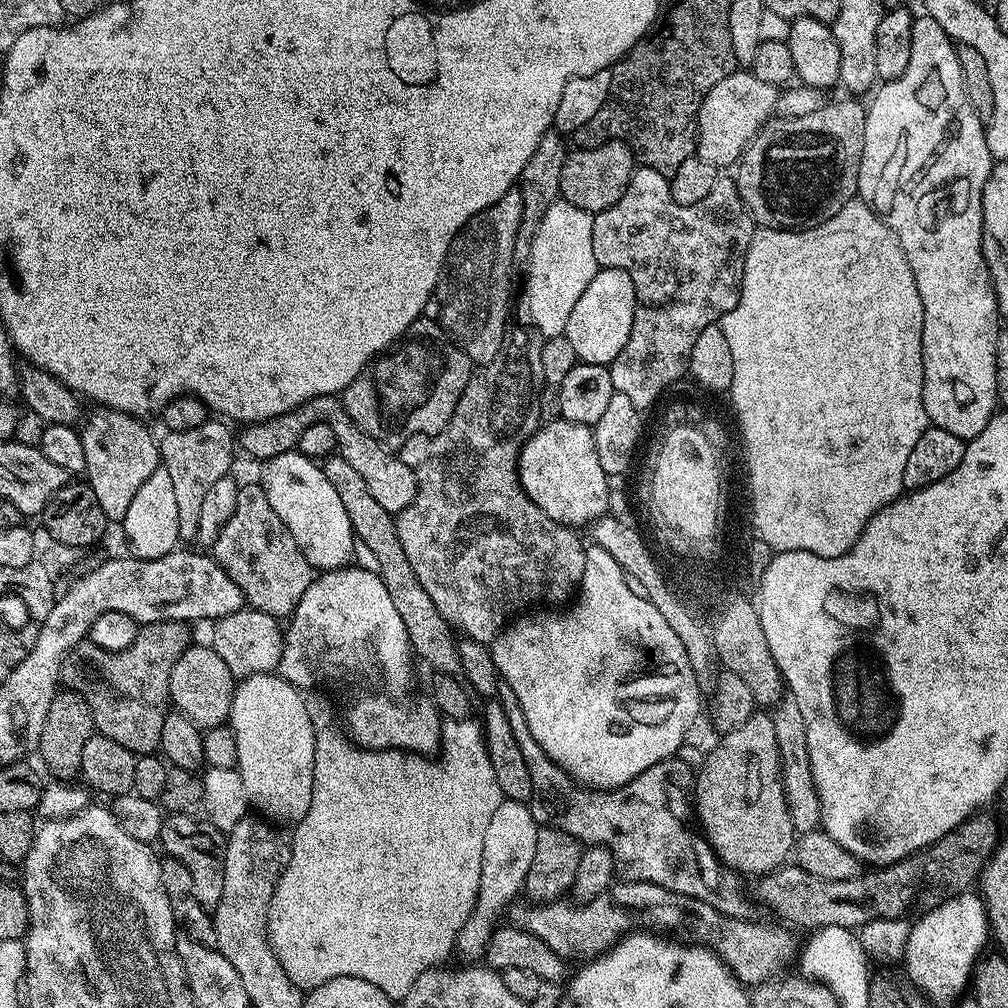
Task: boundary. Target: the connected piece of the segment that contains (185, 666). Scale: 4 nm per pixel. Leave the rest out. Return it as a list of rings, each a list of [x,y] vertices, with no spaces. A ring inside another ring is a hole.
[[[193,643],[181,654],[178,662],[174,662],[174,670],[170,670],[168,698],[175,711],[190,718],[197,728],[207,730],[223,725],[229,719],[237,683],[230,666],[218,658],[213,648]]]

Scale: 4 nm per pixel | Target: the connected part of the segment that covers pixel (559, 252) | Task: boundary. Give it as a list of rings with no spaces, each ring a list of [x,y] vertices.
[[[561,198],[552,203],[550,210],[542,214],[542,222],[538,222],[526,265],[528,285],[524,288],[524,304],[532,319],[531,327],[541,337],[563,336],[566,322],[570,322],[578,298],[582,298],[582,290],[590,286],[590,278],[594,278],[598,270],[594,258],[592,217],[593,213]]]

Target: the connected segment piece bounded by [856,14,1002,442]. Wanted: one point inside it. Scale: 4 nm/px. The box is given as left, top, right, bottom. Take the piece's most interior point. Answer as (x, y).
(925, 162)

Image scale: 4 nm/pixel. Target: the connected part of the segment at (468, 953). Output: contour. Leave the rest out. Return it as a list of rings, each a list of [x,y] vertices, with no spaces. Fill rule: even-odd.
[[[501,799],[498,810],[490,817],[486,826],[486,839],[482,842],[482,874],[476,895],[476,905],[456,938],[455,951],[465,956],[465,961],[481,959],[498,927],[496,919],[500,911],[507,909],[521,895],[524,879],[534,858],[534,846],[538,843],[538,825],[531,807],[522,802]],[[516,896],[516,897],[515,897]]]

